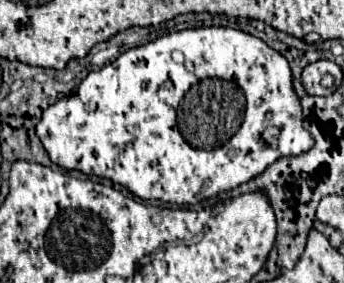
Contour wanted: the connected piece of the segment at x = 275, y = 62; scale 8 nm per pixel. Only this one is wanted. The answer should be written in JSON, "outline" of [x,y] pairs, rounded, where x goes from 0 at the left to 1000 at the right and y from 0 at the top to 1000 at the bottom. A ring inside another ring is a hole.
{"outline":[[[613,92],[613,99],[555,99],[555,106],[480,120],[456,141],[439,141],[416,163],[398,163],[398,170],[381,170],[381,177],[358,184],[334,219],[299,233],[294,247],[259,254],[259,269],[230,297],[218,332],[177,346],[172,360],[148,367],[125,396],[125,417],[108,438],[108,481],[125,502],[148,572],[160,572],[166,587],[177,587],[189,601],[235,601],[247,615],[276,615],[288,629],[317,629],[317,636],[352,650],[358,664],[381,671],[392,693],[404,693],[416,707],[474,707],[474,714],[515,714],[515,721],[573,721],[578,707],[596,707],[596,700],[631,693],[642,678],[660,678],[660,671],[741,629],[747,615],[759,615],[805,558],[892,537],[916,509],[904,473],[881,452],[875,360],[869,360],[869,339],[858,332],[858,311],[852,311],[852,261],[846,261],[834,205],[817,198],[805,177],[782,170],[765,141],[753,141],[753,134],[718,120],[718,113],[677,106],[677,99],[625,99],[625,92]],[[782,445],[817,445],[805,523],[794,523],[765,488],[765,466]]]}

